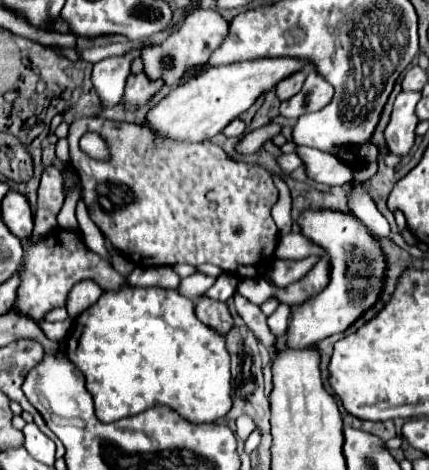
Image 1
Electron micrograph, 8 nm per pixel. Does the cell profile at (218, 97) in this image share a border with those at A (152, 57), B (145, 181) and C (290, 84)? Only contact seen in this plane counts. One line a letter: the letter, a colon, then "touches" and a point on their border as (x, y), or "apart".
A: touches (177, 85)
B: touches (176, 140)
C: touches (289, 75)

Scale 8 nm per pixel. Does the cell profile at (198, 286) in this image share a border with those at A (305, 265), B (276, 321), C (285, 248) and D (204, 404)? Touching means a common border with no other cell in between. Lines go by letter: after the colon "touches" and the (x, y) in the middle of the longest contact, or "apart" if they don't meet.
A: apart
B: apart
C: apart
D: touches (184, 296)

